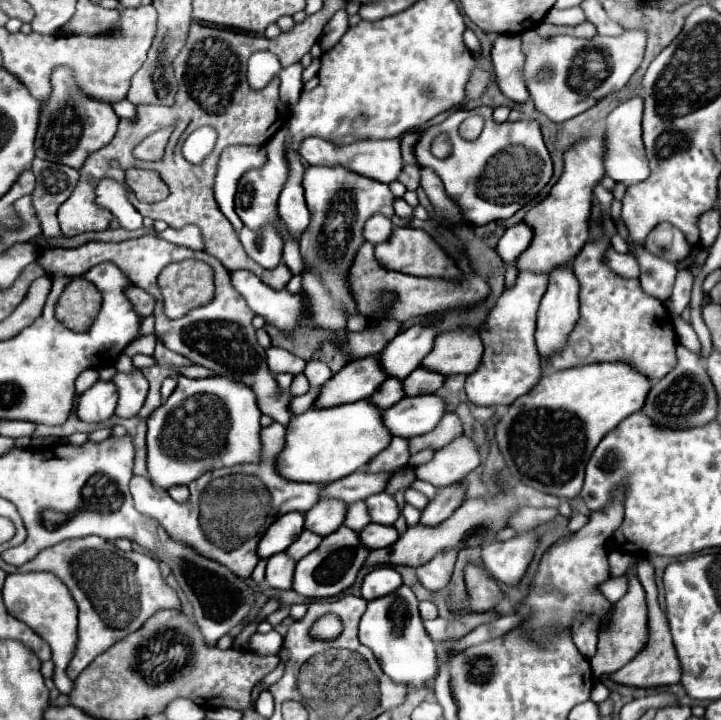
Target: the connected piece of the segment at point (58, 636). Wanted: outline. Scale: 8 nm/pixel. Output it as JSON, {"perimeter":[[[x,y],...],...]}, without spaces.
{"perimeter":[[[13,573],[7,575],[3,585],[3,601],[7,611],[33,627],[37,635],[41,635],[53,651],[53,663],[55,663],[55,675],[53,681],[57,689],[65,695],[73,691],[73,681],[67,677],[67,665],[75,653],[77,645],[77,605],[73,603],[73,597],[69,597],[67,587],[53,575],[53,573]]]}

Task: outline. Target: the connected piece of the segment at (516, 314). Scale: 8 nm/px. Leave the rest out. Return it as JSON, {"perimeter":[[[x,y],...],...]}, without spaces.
{"perimeter":[[[519,271],[515,283],[503,291],[497,299],[497,305],[487,313],[481,331],[485,345],[483,359],[479,367],[467,375],[465,391],[473,405],[491,407],[491,405],[511,405],[517,397],[531,391],[541,379],[543,371],[539,365],[539,353],[535,347],[535,319],[541,297],[547,291],[549,271]]]}

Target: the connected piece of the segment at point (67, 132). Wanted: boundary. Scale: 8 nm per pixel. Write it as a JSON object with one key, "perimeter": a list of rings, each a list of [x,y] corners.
{"perimeter":[[[67,67],[53,69],[51,87],[51,97],[41,103],[39,127],[35,135],[35,157],[79,169],[87,155],[109,145],[109,141],[117,133],[119,117],[109,103],[85,95],[75,83],[73,71]]]}

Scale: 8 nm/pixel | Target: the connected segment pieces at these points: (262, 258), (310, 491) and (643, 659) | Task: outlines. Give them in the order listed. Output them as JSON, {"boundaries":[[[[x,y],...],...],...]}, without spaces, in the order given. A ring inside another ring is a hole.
{"boundaries":[[[[265,225],[259,231],[251,231],[249,227],[243,227],[239,239],[245,247],[245,253],[255,263],[267,269],[275,269],[281,263],[283,237],[279,233],[279,225]]],[[[281,423],[263,427],[261,461],[257,465],[235,465],[205,473],[191,483],[191,497],[187,503],[175,503],[167,491],[153,487],[147,477],[133,477],[131,497],[137,511],[157,519],[173,539],[197,547],[197,551],[209,555],[209,559],[217,559],[237,577],[251,577],[259,561],[257,545],[265,529],[289,511],[309,511],[319,501],[319,491],[323,489],[323,485],[315,483],[287,481],[277,473],[275,459],[285,447],[285,431],[287,427]],[[197,499],[201,499],[201,515],[197,515]]],[[[639,557],[637,559],[637,577],[641,581],[641,585],[647,591],[647,605],[649,605],[649,647],[645,647],[645,651],[641,651],[641,655],[637,655],[637,659],[633,659],[633,663],[627,663],[621,671],[615,671],[611,675],[613,681],[619,683],[629,683],[635,687],[657,687],[657,685],[669,685],[669,681],[679,683],[681,681],[681,663],[677,659],[673,641],[671,641],[671,633],[667,627],[667,619],[657,603],[657,587],[653,581],[653,565],[649,559]]]]}

